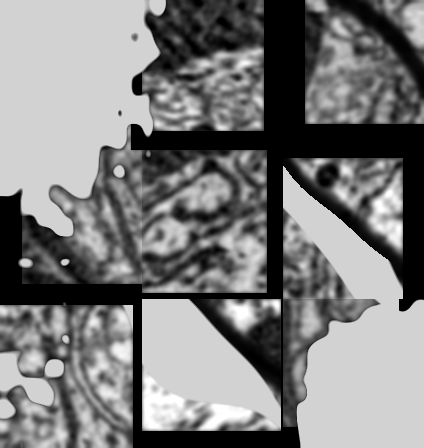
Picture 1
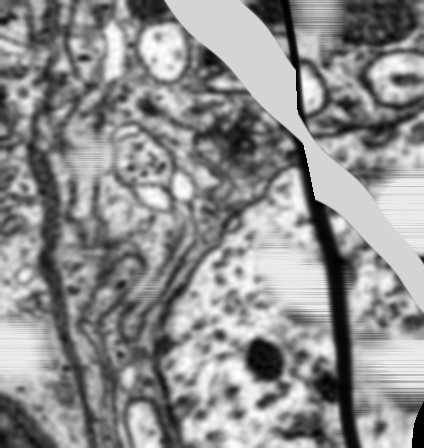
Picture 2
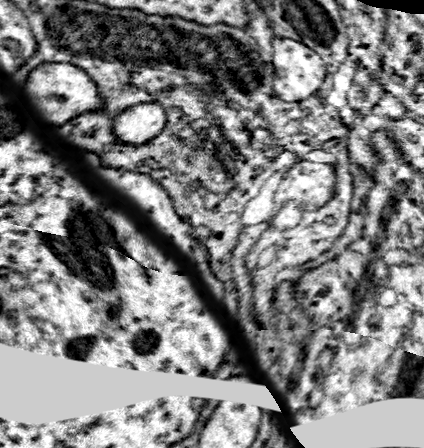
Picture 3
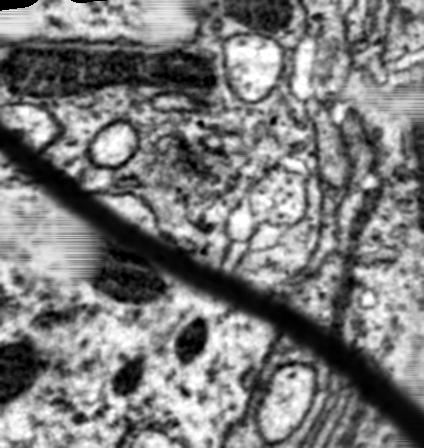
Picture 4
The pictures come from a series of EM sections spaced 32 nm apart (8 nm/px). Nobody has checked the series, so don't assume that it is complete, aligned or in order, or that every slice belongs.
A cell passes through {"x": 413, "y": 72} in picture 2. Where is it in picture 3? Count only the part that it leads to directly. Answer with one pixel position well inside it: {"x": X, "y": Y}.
{"x": 59, "y": 93}

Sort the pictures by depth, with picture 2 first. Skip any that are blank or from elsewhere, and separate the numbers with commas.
2, 4, 3, 1

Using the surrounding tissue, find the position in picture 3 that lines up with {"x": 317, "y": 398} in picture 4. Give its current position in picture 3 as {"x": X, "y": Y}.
{"x": 260, "y": 435}

